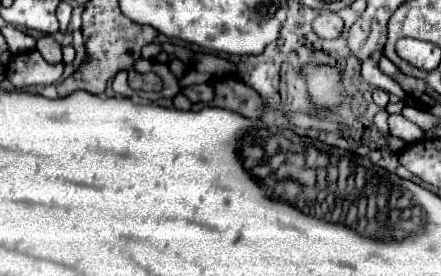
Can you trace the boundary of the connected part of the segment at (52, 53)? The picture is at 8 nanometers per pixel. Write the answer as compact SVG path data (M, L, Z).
M42 36L36 40L36 50L46 62L62 62L62 46L52 36Z

